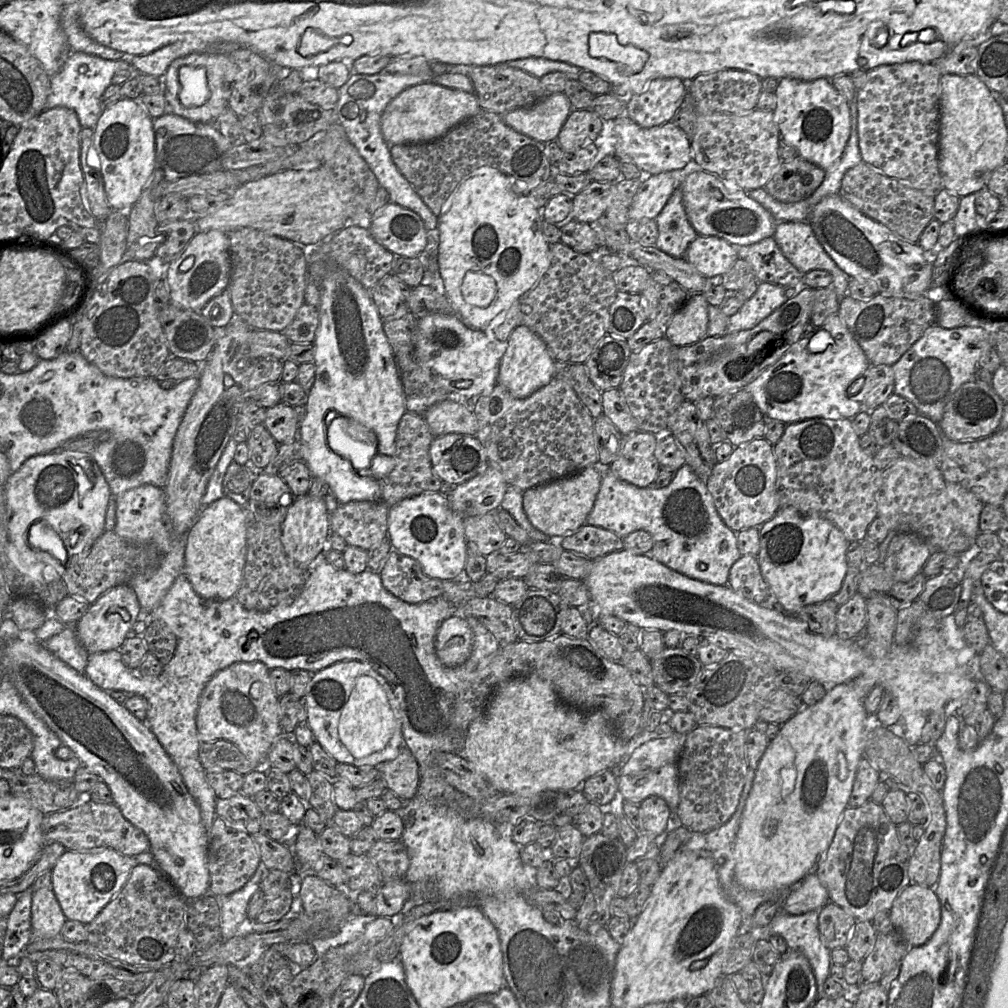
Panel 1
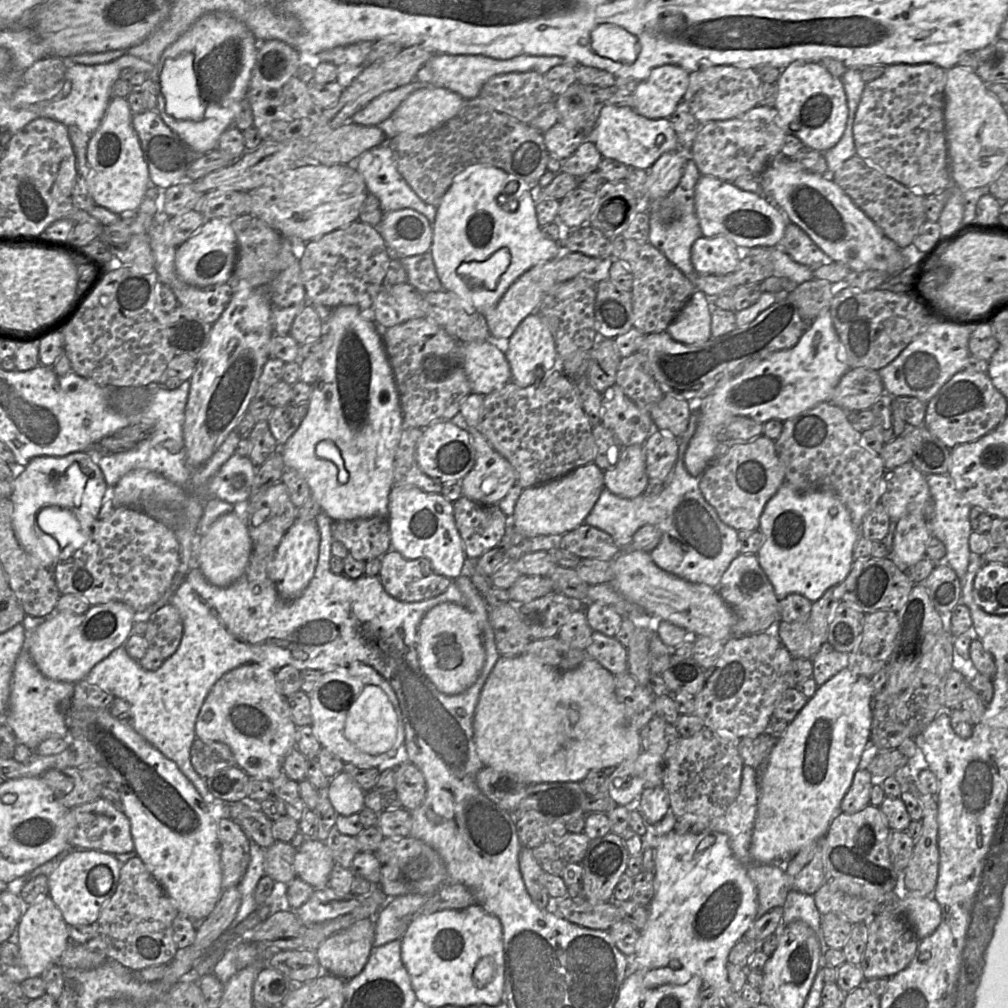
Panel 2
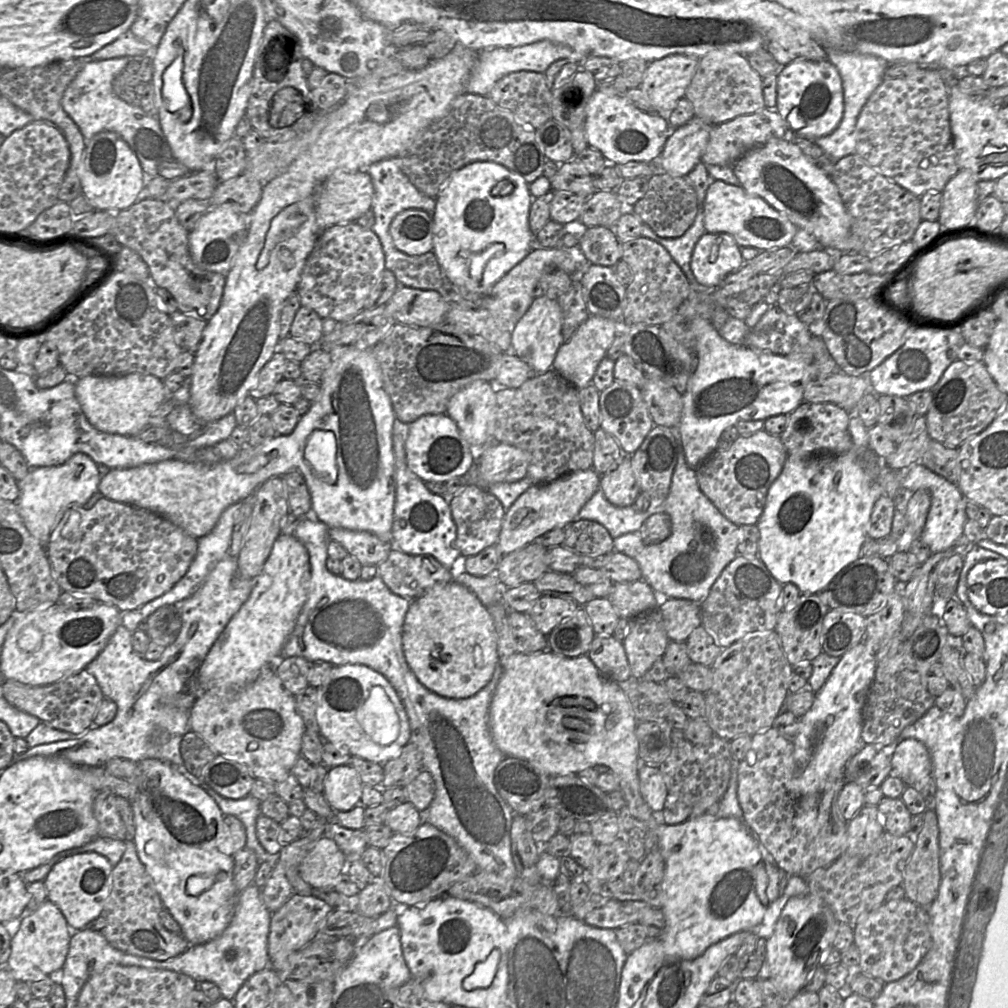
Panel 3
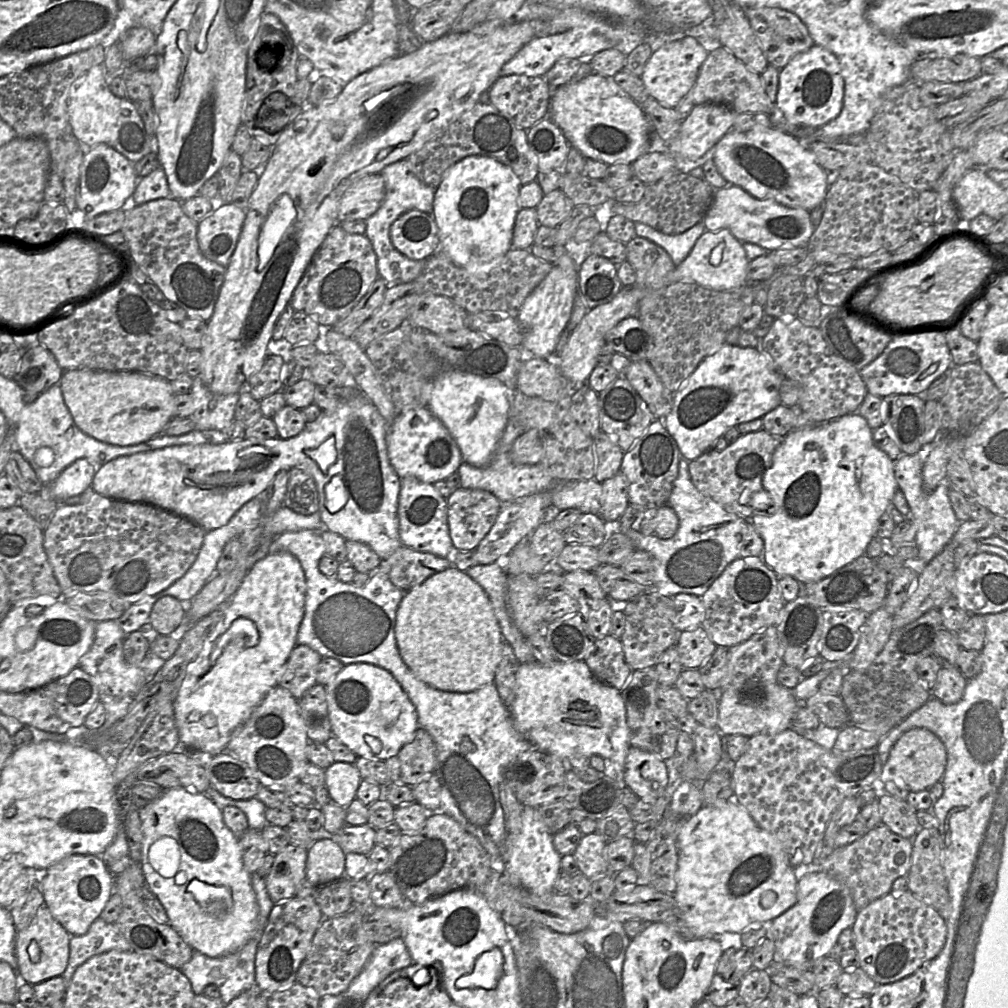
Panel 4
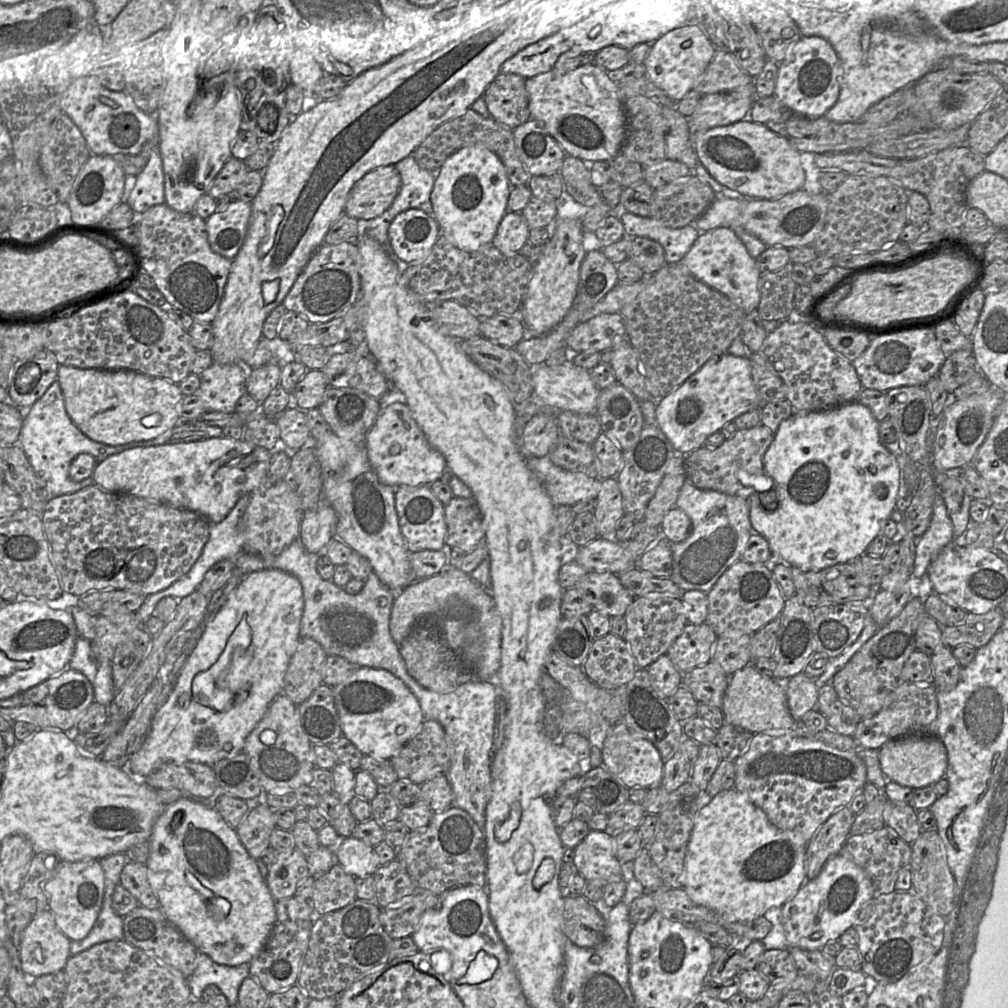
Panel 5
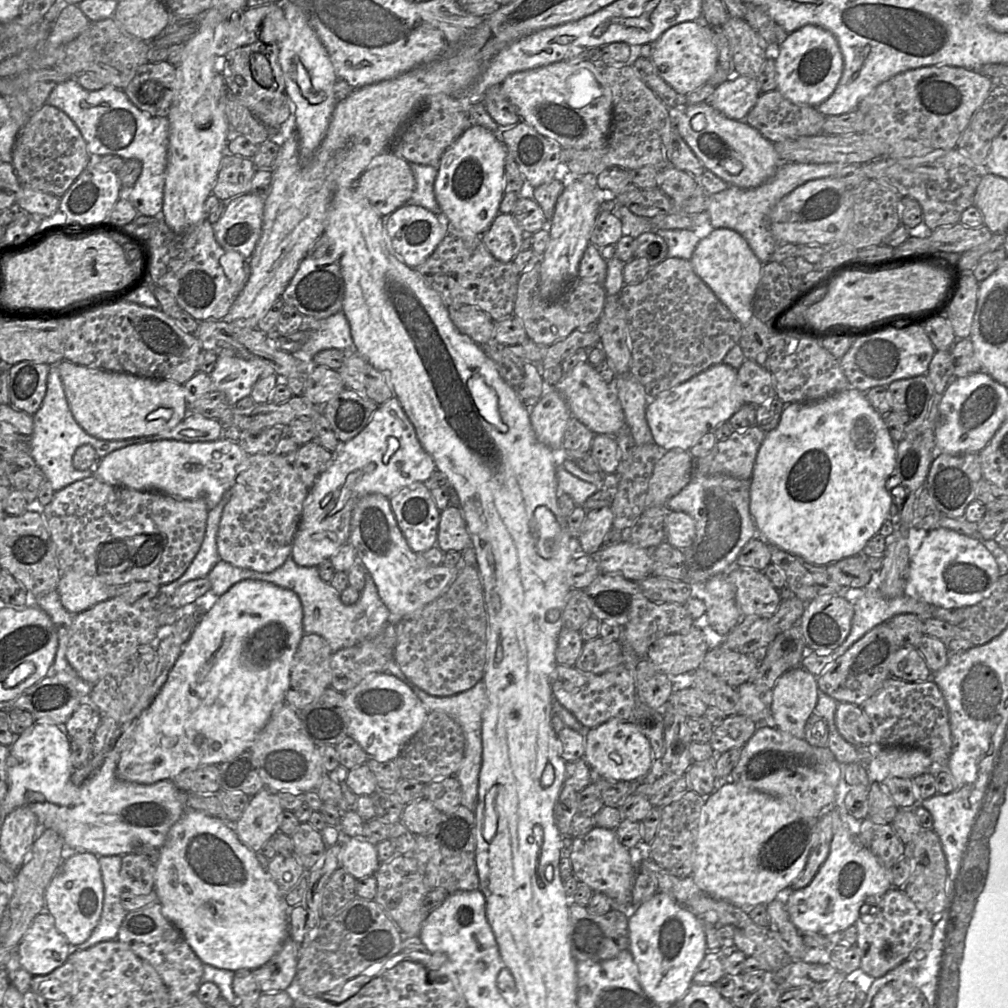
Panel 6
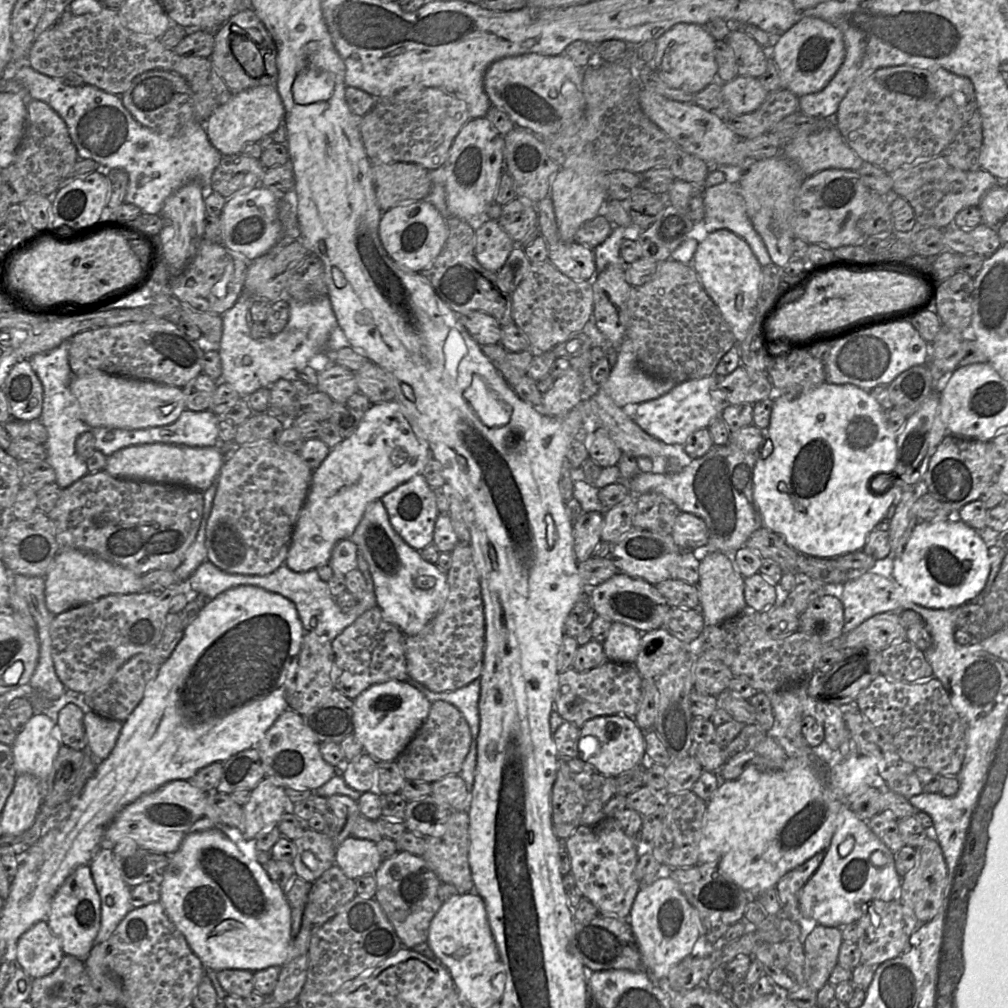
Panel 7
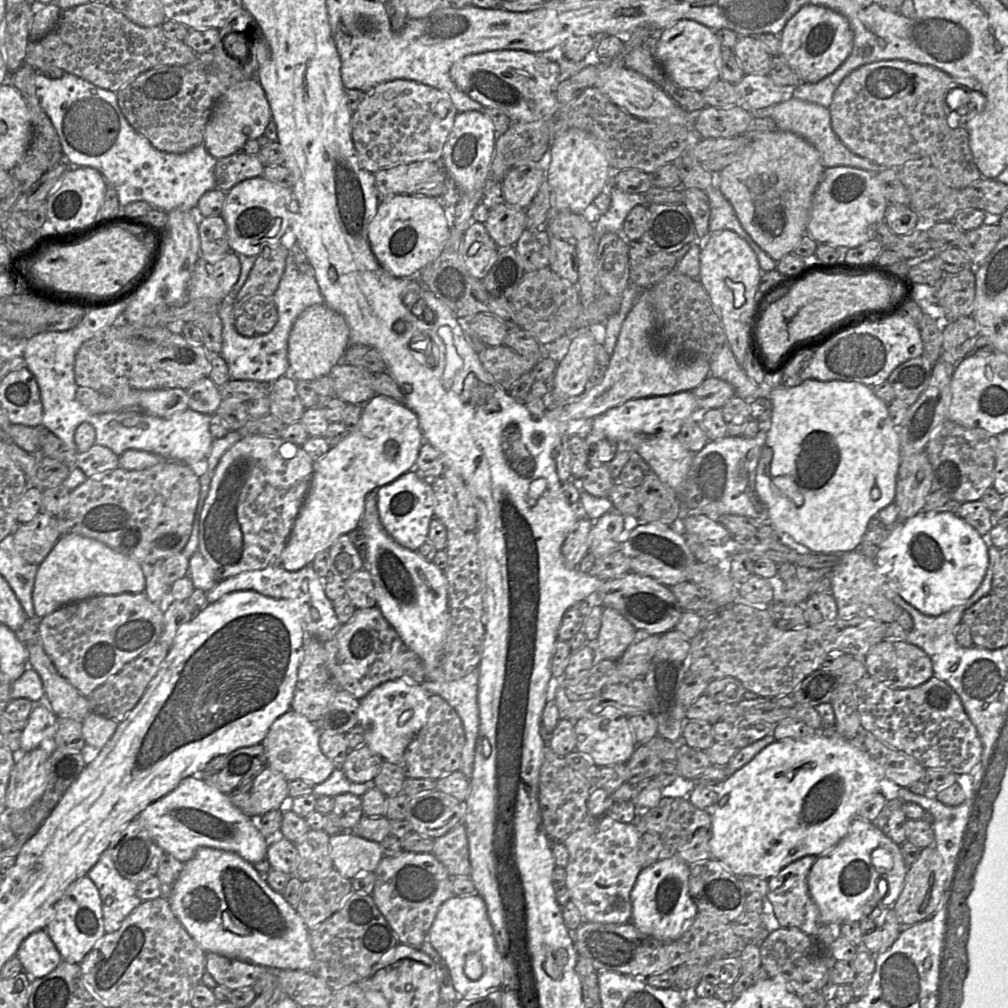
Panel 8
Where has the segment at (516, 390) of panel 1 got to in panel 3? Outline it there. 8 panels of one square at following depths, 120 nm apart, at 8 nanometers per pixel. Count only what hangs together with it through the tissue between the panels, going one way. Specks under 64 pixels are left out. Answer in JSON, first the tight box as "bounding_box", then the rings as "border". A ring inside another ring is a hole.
{"bounding_box":[510,295,563,374],"border":[[[540,295],[512,327],[510,352],[526,360],[535,374],[542,374],[552,369],[557,350],[563,343],[560,305],[556,300]]]}

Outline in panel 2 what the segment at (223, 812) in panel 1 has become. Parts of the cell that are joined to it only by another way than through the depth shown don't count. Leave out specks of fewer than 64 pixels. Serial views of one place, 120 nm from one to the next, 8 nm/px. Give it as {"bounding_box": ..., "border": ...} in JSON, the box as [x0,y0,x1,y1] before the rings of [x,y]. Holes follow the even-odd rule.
{"bounding_box":[228,801,274,849],"border":[[[242,801],[228,804],[229,819],[236,822],[248,839],[253,840],[261,848],[266,849],[274,844],[272,836],[272,820],[270,820],[257,805]]]}

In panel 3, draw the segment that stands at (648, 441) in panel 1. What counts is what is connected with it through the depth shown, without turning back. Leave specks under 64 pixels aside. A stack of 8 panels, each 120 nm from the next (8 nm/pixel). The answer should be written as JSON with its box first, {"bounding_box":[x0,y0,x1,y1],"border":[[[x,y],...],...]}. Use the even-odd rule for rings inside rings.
{"bounding_box":[599,455,640,506],"border":[[[624,455],[615,469],[601,475],[599,488],[614,506],[631,506],[640,493],[640,488],[631,466],[630,456]]]}

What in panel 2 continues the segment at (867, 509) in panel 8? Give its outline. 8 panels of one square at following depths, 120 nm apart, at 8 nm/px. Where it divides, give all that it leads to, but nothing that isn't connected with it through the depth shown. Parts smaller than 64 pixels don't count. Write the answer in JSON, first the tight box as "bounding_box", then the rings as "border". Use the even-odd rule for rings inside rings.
{"bounding_box":[756,483,859,603],"border":[[[783,483],[764,507],[759,531],[763,535],[763,542],[756,555],[779,600],[797,593],[812,603],[817,601],[825,591],[845,580],[855,560],[853,548],[859,528],[852,522],[846,506],[832,492],[797,492],[787,483]]]}

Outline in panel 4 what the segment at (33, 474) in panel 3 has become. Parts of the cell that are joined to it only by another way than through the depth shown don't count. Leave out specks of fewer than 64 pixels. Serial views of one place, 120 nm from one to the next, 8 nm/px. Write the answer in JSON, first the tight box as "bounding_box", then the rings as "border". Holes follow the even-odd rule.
{"bounding_box":[48,459,95,500],"border":[[[86,459],[75,460],[48,486],[51,497],[66,500],[83,493],[91,487],[95,469]]]}

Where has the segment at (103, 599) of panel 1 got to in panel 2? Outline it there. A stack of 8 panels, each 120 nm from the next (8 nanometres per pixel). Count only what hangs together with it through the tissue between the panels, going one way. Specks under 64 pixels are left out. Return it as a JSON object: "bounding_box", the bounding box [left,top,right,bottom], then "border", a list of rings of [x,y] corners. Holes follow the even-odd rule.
{"bounding_box":[25,601,136,683],"border":[[[119,601],[92,605],[82,614],[55,611],[33,632],[26,631],[25,648],[45,677],[76,683],[84,679],[98,662],[125,644],[133,634],[136,614],[130,606]]]}

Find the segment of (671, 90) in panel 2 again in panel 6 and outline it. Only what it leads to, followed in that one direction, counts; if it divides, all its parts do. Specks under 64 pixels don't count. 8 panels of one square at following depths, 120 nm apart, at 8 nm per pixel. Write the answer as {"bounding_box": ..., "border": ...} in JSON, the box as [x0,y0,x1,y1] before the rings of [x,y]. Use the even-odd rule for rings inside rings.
{"bounding_box":[651,21,718,95],"border":[[[687,21],[672,26],[653,43],[651,61],[657,74],[676,92],[687,95],[707,84],[715,74],[718,64],[718,49],[710,26],[702,21]]]}

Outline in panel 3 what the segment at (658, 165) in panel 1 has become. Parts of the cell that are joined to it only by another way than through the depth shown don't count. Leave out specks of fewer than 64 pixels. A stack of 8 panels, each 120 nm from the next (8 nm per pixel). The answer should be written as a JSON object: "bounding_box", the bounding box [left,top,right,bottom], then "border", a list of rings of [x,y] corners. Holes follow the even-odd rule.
{"bounding_box":[585,89,670,164],"border":[[[596,89],[586,106],[585,131],[588,145],[602,153],[605,160],[624,164],[641,161],[655,164],[670,135],[665,114],[644,112],[625,95],[609,95]]]}

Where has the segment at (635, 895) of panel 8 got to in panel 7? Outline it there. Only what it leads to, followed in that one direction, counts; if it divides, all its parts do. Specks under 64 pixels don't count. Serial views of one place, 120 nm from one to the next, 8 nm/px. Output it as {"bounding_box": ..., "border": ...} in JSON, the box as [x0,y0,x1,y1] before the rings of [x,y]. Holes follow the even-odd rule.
{"bounding_box":[628,877,701,983],"border":[[[660,877],[652,884],[639,889],[628,921],[637,940],[644,971],[656,983],[664,980],[674,965],[691,955],[701,935],[697,911],[689,904],[677,883],[670,877]]]}

